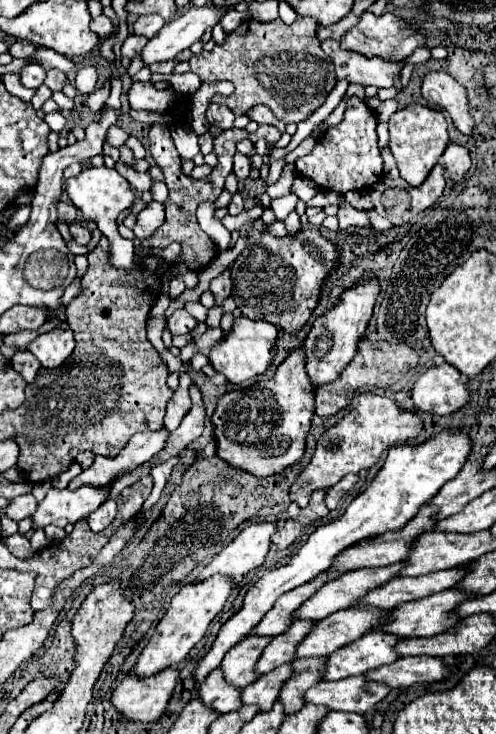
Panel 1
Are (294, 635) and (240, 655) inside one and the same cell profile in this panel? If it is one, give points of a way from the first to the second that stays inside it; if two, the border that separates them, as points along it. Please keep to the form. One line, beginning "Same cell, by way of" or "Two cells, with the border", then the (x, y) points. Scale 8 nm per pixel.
Two cells, with the border (260, 675), (257, 672), (256, 663), (259, 661), (260, 655), (263, 655), (265, 648), (267, 648), (268, 646), (268, 643), (271, 643), (272, 637)

